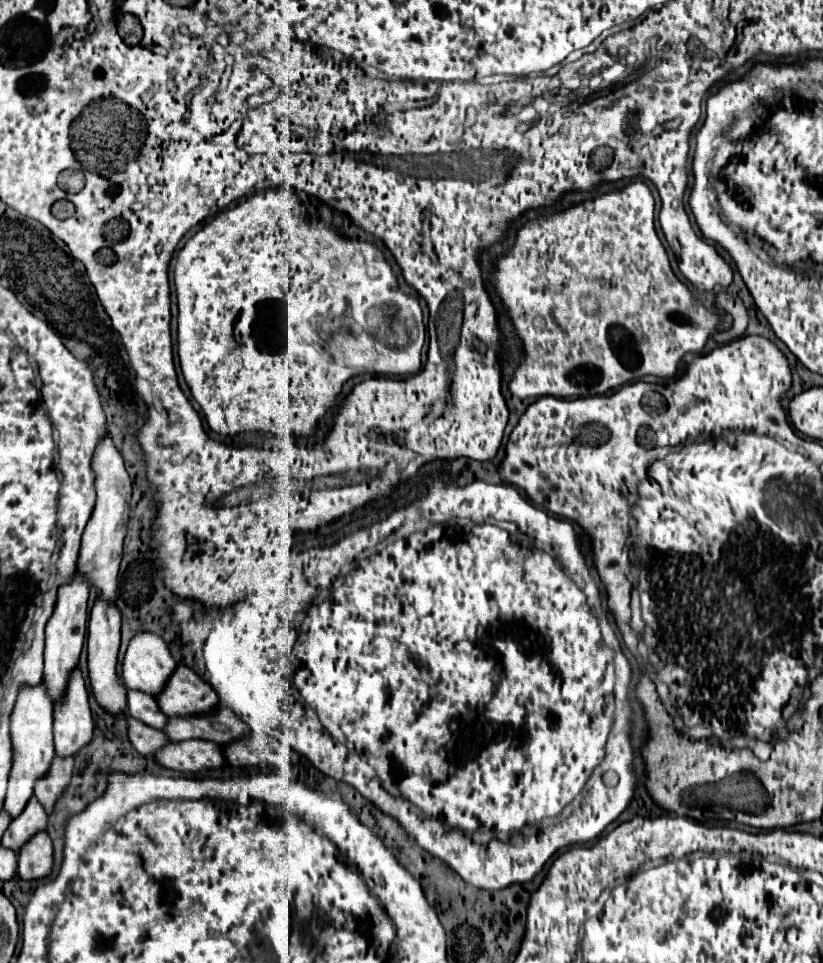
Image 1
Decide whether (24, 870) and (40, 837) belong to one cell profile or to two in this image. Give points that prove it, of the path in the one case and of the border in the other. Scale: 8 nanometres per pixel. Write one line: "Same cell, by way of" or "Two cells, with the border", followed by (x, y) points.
Same cell, by way of (25, 853)

